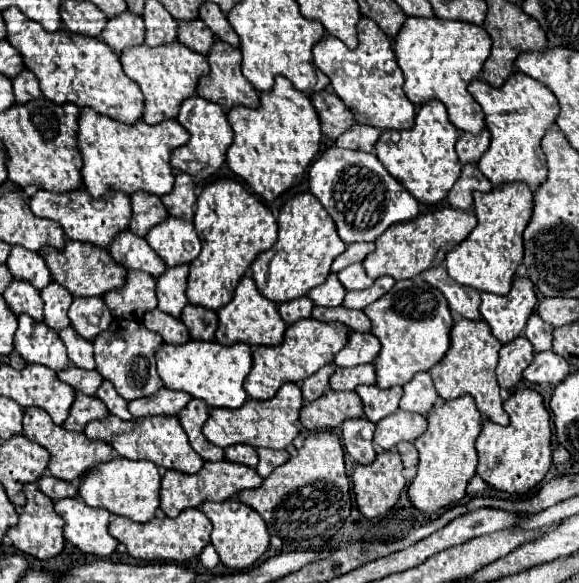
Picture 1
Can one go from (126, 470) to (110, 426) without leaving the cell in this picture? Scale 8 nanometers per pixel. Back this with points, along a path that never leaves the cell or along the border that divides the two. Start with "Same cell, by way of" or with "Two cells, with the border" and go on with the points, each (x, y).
Two cells, with the border (115, 455), (125, 459), (130, 459), (131, 461), (147, 460), (148, 462), (154, 463), (155, 465), (157, 465), (158, 468), (162, 470)

